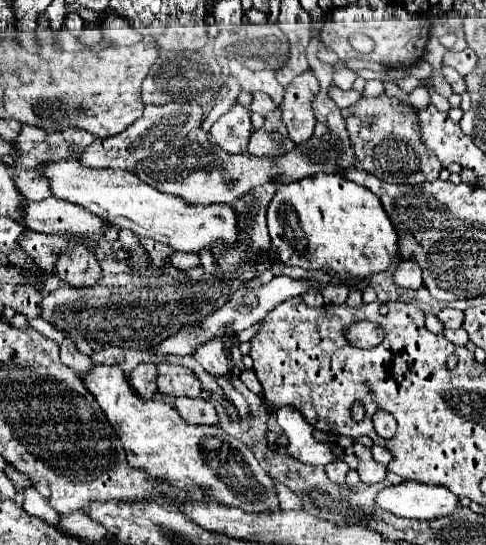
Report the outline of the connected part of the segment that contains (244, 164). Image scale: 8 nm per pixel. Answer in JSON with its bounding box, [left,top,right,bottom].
[135,37,357,203]

